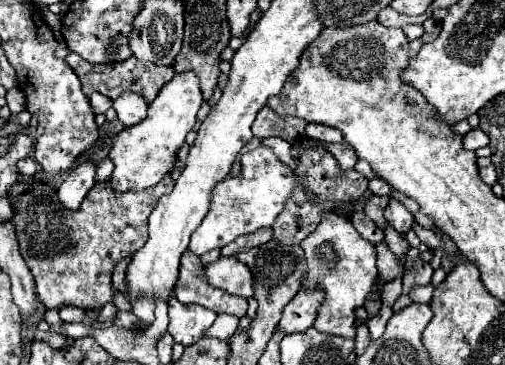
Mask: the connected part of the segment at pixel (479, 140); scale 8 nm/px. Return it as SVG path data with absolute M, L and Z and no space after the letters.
M472 130L464 136L464 148L466 150L476 150L480 146L488 146L488 136L482 130Z

